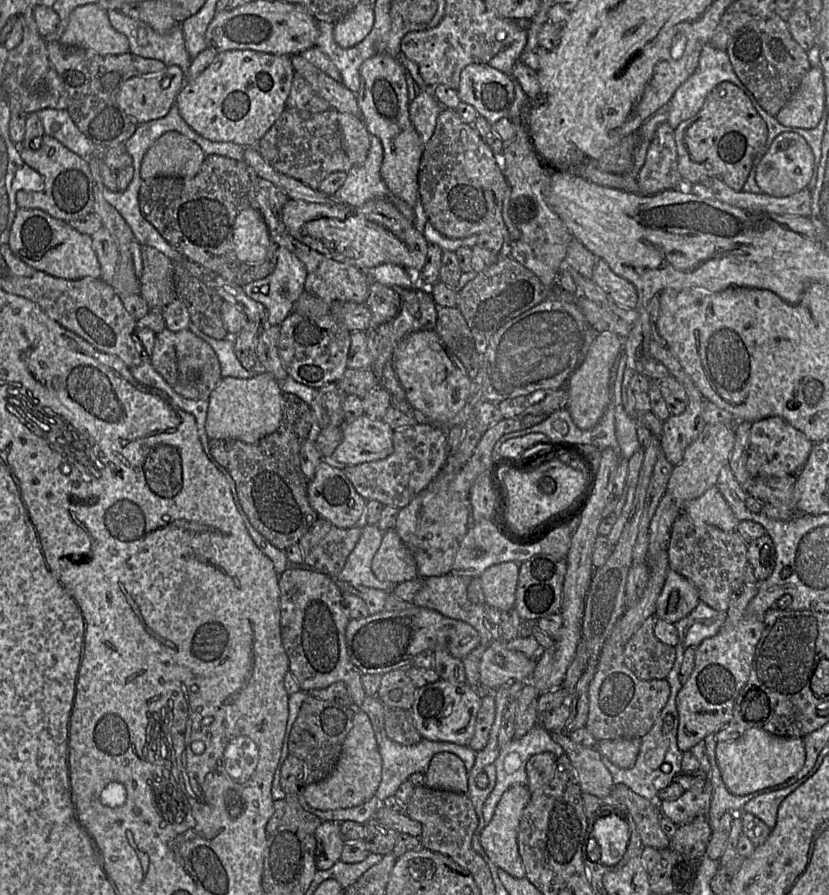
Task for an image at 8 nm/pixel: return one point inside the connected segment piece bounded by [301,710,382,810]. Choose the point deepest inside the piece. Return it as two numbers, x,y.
354,780

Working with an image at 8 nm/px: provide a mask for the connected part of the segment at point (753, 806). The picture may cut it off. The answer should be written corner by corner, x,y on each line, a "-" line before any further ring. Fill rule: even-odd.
807,776
781,790
761,794
747,802
744,811
753,814
767,826
773,828
776,825
778,809
783,800
806,780

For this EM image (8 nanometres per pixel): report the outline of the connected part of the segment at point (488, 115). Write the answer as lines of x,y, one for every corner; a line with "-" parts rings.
472,63
461,72
457,93
461,102
473,106
478,116
486,118
491,124
501,118
507,118
514,123
522,123
520,118
521,106
527,100
526,94
517,80
487,63

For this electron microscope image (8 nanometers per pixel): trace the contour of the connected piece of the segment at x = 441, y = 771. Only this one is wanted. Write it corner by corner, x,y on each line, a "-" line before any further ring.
450,752
435,754
424,773
424,785
457,793
468,790
468,770
457,755

